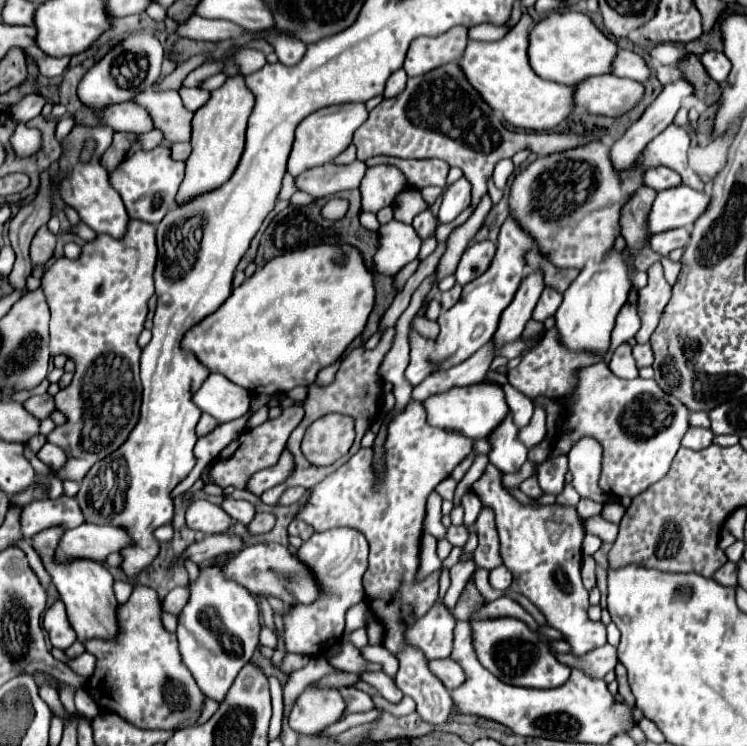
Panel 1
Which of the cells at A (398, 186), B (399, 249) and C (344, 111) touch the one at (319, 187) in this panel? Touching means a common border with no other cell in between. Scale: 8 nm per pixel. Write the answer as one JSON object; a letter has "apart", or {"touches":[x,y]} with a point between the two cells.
{"A":{"touches":[363,177]},"B":"apart","C":{"touches":[314,167]}}

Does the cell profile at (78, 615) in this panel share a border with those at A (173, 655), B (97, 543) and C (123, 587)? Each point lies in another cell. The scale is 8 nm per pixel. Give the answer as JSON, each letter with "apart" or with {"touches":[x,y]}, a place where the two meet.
{"A":{"touches":[117,633]},"B":{"touches":[70,560]},"C":{"touches":[113,591]}}

